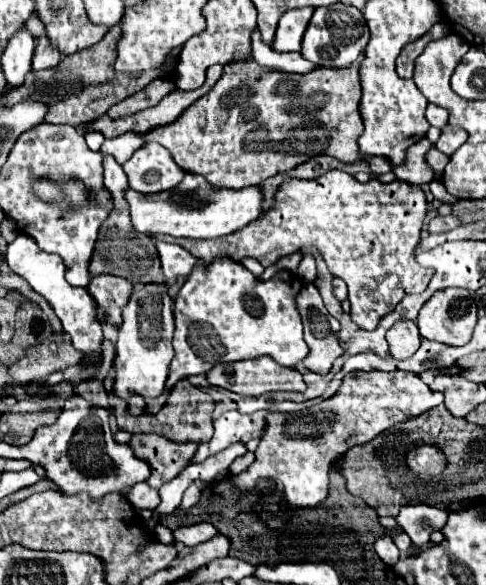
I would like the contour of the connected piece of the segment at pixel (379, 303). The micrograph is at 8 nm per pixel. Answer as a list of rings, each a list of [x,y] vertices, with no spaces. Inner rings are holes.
[[[330,170],[314,180],[286,180],[276,192],[274,208],[264,212],[256,224],[248,224],[248,228],[242,228],[232,236],[190,240],[156,234],[152,238],[174,242],[196,258],[208,262],[224,256],[240,262],[250,256],[264,268],[276,264],[282,256],[298,252],[302,246],[316,246],[324,256],[330,274],[348,284],[352,322],[362,330],[374,330],[380,318],[390,314],[406,294],[424,292],[434,276],[434,270],[420,266],[414,254],[420,244],[426,212],[428,204],[420,186],[404,184],[400,180],[390,184],[370,180],[362,184],[342,170]]]

